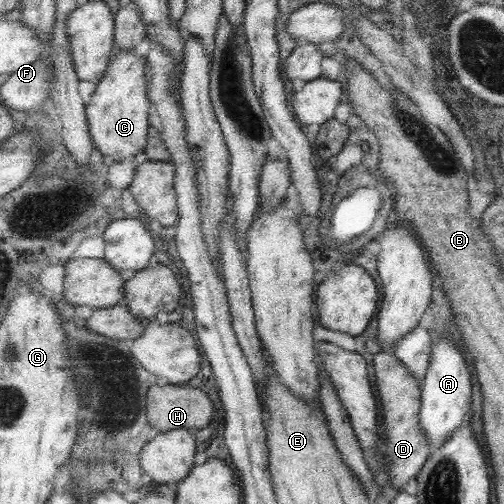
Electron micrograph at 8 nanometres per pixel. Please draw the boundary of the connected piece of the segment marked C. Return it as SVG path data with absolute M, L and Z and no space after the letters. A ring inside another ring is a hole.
M134 4L121 6L113 13L113 48L112 54L106 64L102 77L96 82L89 102L84 105L84 115L89 133L89 138L99 154L102 154L107 163L119 164L124 158L131 158L144 150L146 132L148 127L148 110L150 102L147 98L146 61L133 54L133 48L144 36L141 19Z

